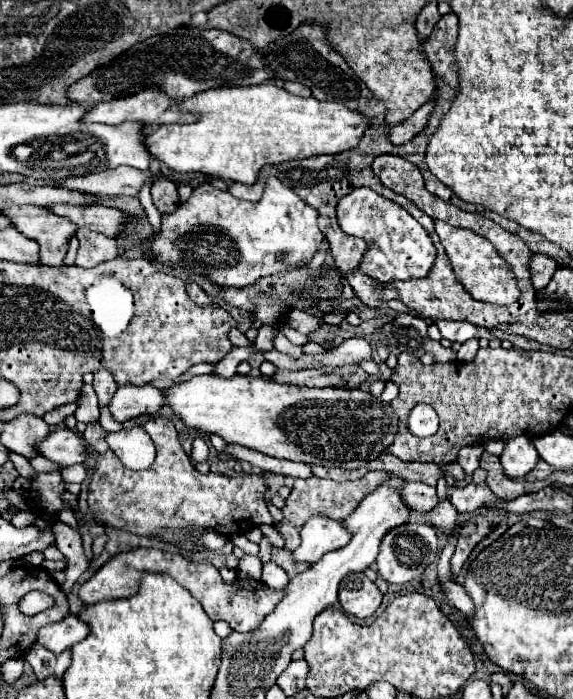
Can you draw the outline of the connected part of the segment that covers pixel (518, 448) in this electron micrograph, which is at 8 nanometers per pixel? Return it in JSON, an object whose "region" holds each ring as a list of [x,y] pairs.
{"region":[[[521,435],[505,443],[505,451],[501,455],[501,467],[507,477],[511,479],[525,477],[537,465],[537,461],[539,461],[539,453],[531,439]]]}

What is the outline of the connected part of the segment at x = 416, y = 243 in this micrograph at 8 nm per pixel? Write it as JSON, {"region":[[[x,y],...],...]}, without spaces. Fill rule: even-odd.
{"region":[[[361,187],[341,197],[337,204],[337,220],[345,233],[353,237],[361,237],[367,243],[377,243],[377,247],[365,251],[359,263],[359,271],[363,271],[365,275],[371,275],[379,283],[409,281],[409,279],[425,277],[435,263],[437,249],[429,233],[403,207],[393,203],[391,199],[381,197],[373,189]]]}

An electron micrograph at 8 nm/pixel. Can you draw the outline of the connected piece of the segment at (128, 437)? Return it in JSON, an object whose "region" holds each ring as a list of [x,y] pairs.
{"region":[[[143,427],[121,429],[119,433],[109,433],[107,443],[111,451],[127,465],[129,469],[147,469],[156,457],[156,449],[151,437]]]}

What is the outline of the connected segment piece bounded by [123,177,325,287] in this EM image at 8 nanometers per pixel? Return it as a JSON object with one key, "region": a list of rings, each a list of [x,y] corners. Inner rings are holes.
{"region":[[[269,177],[265,193],[257,203],[239,201],[229,191],[221,191],[209,183],[203,183],[201,187],[193,189],[189,201],[181,203],[175,213],[161,217],[163,231],[159,235],[151,237],[151,241],[141,243],[139,247],[125,251],[123,257],[137,259],[137,257],[151,257],[155,253],[155,261],[163,263],[165,267],[183,269],[189,275],[193,273],[195,277],[211,281],[213,285],[247,287],[261,277],[281,271],[291,271],[311,261],[321,241],[325,239],[317,227],[317,215],[319,213],[313,207],[309,207],[301,197],[297,197],[295,191],[285,187],[277,177]]]}

